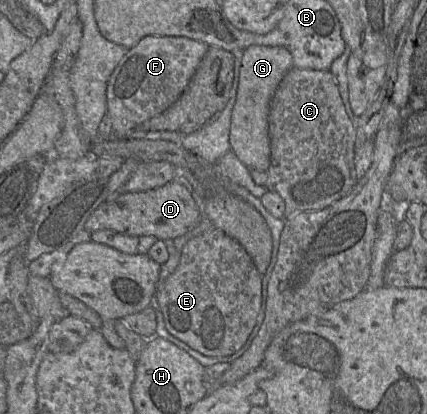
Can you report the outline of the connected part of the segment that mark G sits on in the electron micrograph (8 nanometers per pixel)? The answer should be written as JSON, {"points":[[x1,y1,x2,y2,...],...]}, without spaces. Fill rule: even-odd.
{"points":[[251,45,243,52,229,143,231,150,249,169,267,171,270,166,269,107,279,83,293,66,291,53,282,46]]}

